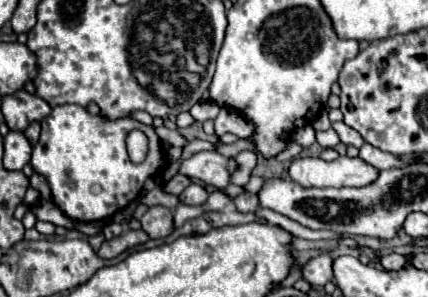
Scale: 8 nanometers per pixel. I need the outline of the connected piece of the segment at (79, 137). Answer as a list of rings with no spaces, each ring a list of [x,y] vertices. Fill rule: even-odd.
[[[76,104],[52,108],[48,120],[42,120],[40,138],[32,150],[34,170],[46,176],[54,204],[74,222],[112,218],[138,198],[146,178],[158,174],[164,164],[166,156],[162,152],[162,142],[152,126],[132,118],[106,120],[104,116],[92,116],[86,108]],[[132,130],[142,130],[148,136],[148,156],[142,164],[132,164],[126,152],[126,136]]]

